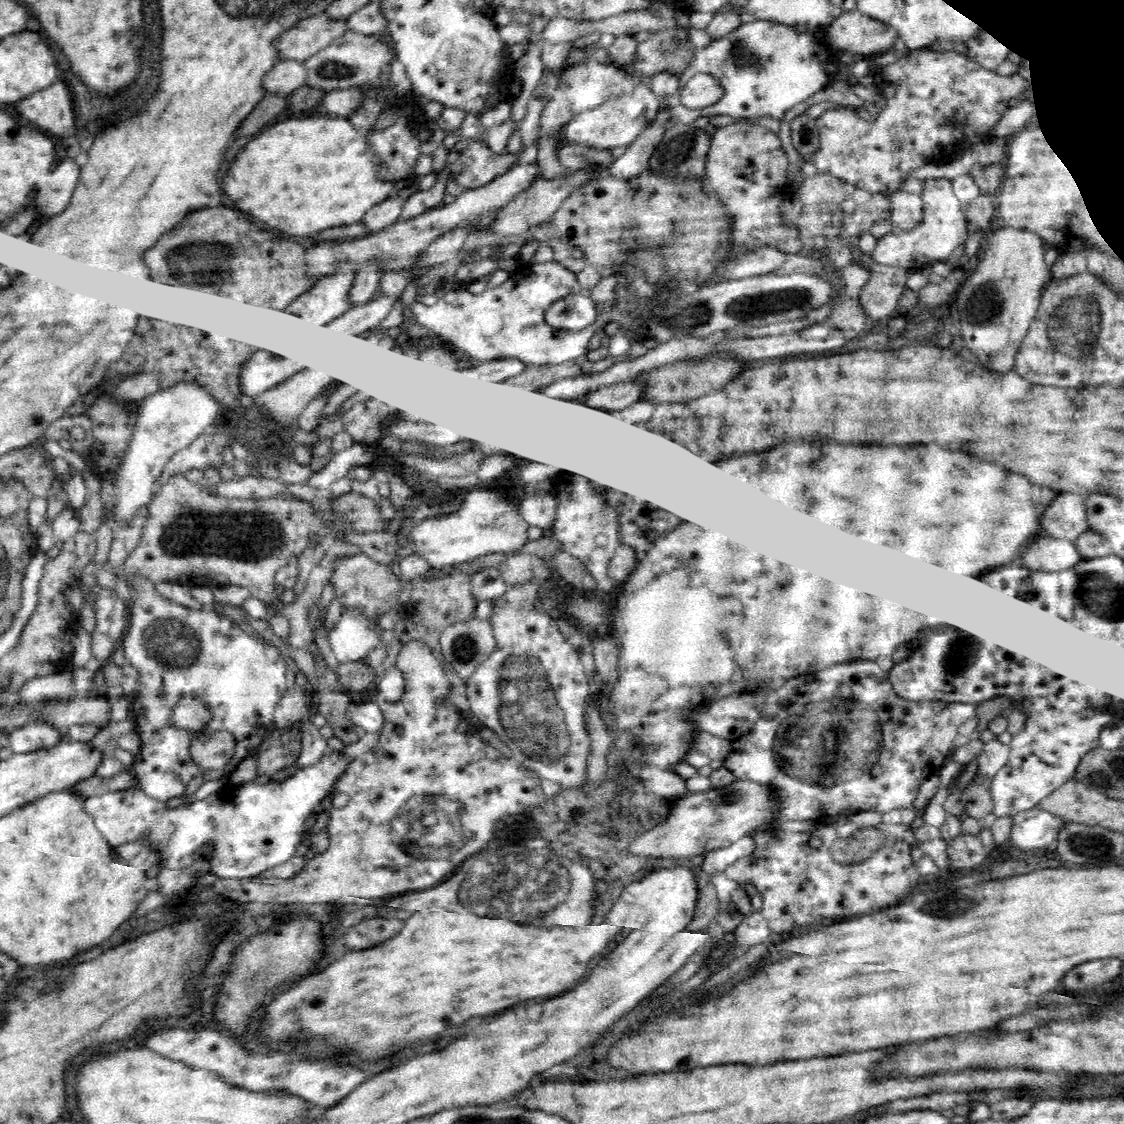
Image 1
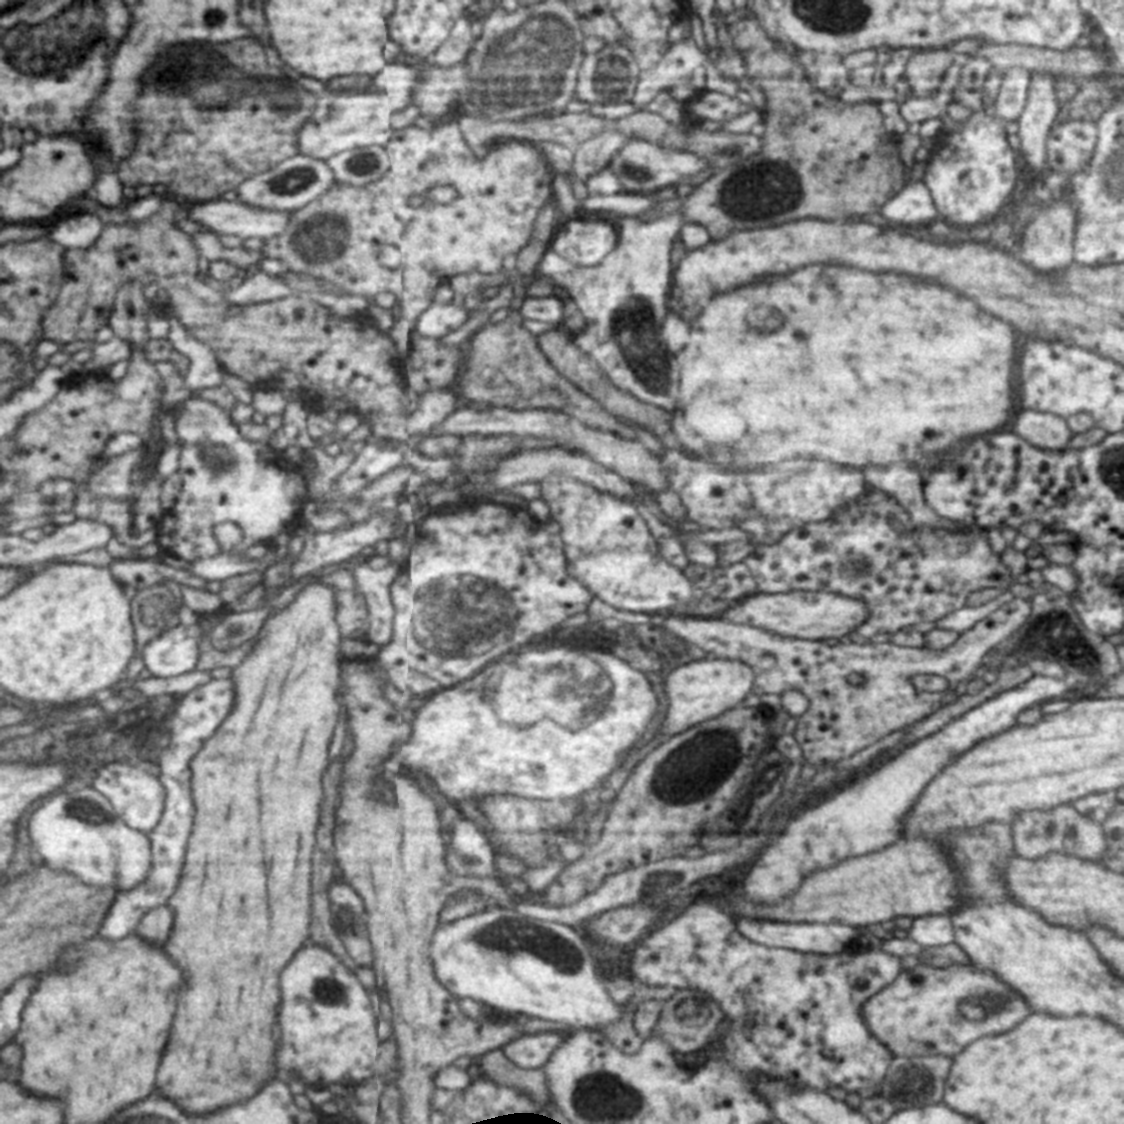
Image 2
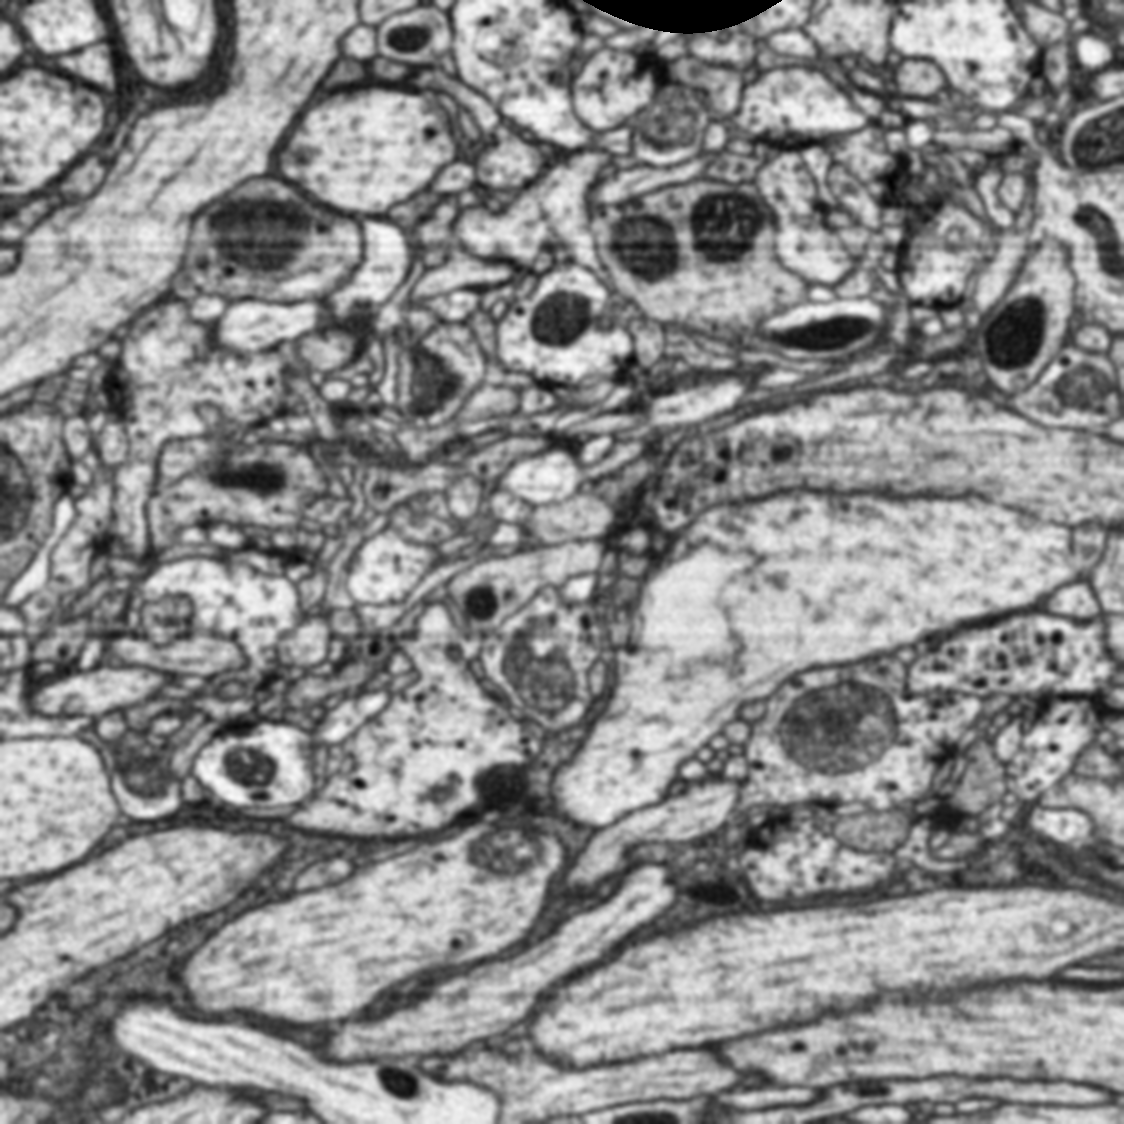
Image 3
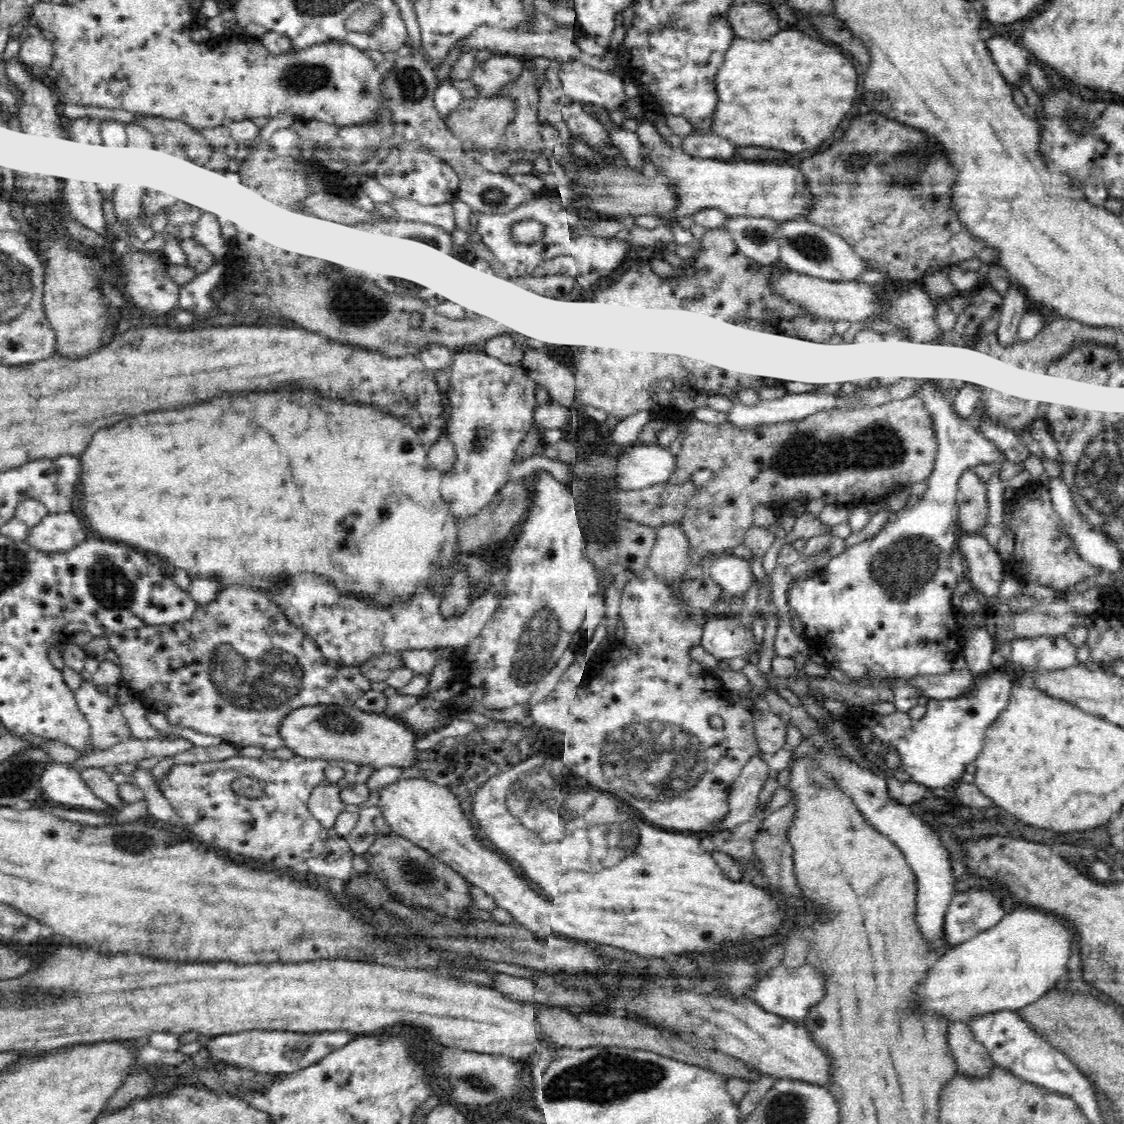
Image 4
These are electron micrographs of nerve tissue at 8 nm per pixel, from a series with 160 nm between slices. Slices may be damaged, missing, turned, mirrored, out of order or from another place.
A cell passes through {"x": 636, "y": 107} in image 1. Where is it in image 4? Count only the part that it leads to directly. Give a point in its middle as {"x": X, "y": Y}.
{"x": 580, "y": 83}

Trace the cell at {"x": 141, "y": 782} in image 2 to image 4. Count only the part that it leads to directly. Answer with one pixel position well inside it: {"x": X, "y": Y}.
{"x": 972, "y": 912}

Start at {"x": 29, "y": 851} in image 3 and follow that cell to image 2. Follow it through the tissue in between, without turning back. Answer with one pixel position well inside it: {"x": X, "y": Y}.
{"x": 68, "y": 633}

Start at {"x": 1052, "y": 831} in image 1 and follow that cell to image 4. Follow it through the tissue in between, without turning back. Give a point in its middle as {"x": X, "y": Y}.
{"x": 61, "y": 783}

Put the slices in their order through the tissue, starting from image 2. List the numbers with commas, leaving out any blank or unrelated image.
2, 4, 1, 3

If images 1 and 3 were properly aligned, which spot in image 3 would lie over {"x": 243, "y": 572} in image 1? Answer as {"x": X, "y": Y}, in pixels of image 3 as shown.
{"x": 267, "y": 510}

